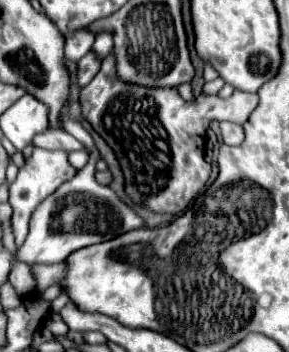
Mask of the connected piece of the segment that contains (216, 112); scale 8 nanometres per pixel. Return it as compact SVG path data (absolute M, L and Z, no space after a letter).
M111 52L91 84L81 90L83 116L115 150L125 174L125 192L129 198L153 212L179 214L187 210L211 174L211 166L203 158L209 124L213 120L245 124L257 108L259 96L235 90L233 96L225 100L217 96L199 96L187 102L179 96L177 88L123 82L115 70L117 60L115 52Z

